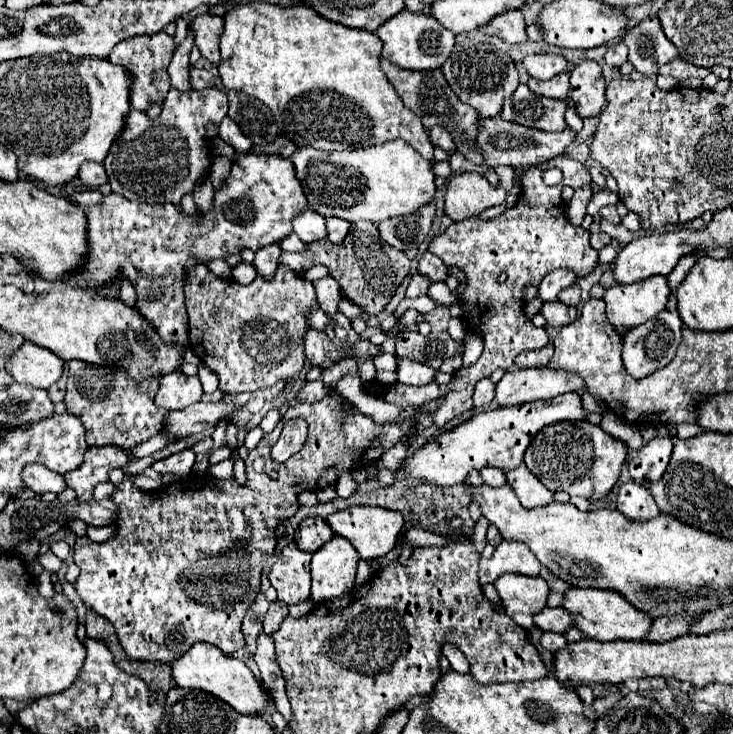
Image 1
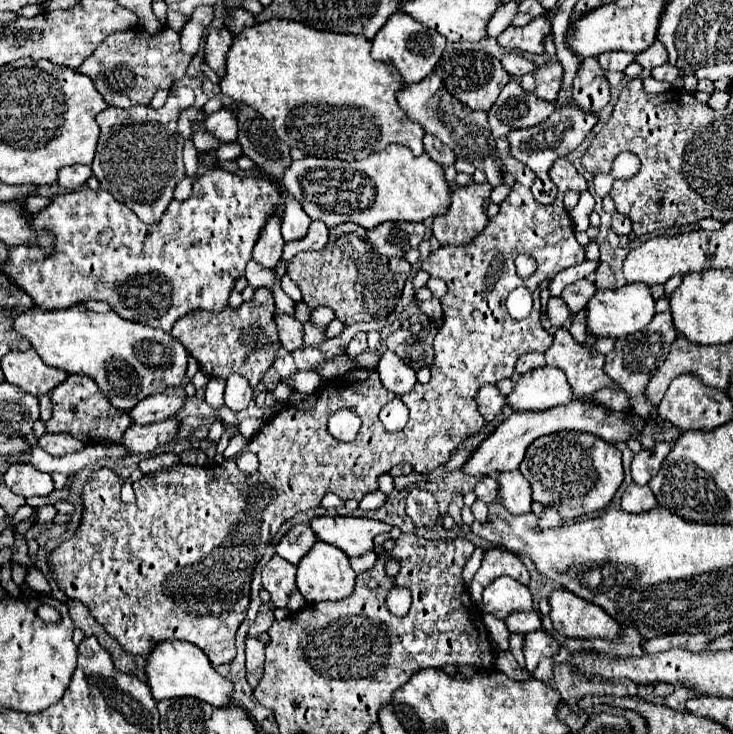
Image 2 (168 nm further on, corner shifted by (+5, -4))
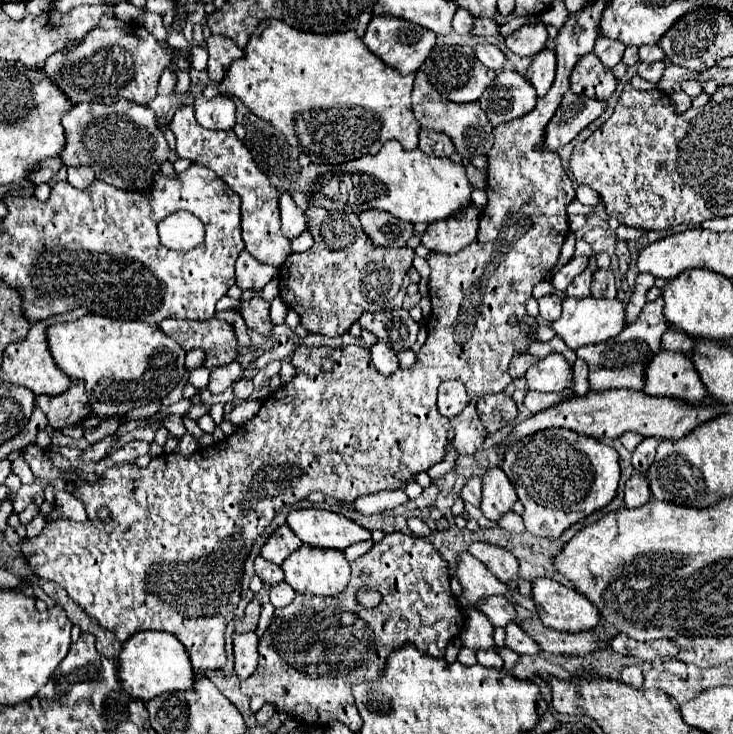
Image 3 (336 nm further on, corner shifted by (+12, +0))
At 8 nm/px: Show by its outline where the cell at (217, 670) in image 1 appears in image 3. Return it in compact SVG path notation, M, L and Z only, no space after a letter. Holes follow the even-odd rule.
M142 631L132 635L124 643L124 651L118 659L118 675L124 691L142 701L150 701L162 693L172 691L192 691L194 687L194 667L190 663L190 655L184 645L172 635L164 631Z

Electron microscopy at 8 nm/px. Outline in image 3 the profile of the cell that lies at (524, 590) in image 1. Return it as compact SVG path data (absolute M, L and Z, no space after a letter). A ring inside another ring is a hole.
M466 551L460 555L456 577L460 579L460 585L464 589L464 599L470 603L470 607L476 607L476 603L492 595L508 593L508 585L502 583L498 577L494 577L478 559L468 555Z

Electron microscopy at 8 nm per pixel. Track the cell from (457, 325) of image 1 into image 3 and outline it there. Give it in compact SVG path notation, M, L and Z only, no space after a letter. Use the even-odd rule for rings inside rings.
M376 343L376 345L372 345L372 361L374 361L374 365L376 365L376 369L382 373L382 375L392 375L392 373L396 373L398 369L400 369L400 361L398 361L398 357L396 357L396 353L386 345L386 343Z

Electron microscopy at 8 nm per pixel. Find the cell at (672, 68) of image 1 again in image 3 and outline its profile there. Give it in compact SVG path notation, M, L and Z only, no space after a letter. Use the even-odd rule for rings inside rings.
M656 61L656 63L650 63L650 65L640 63L640 67L638 67L638 75L640 75L642 79L646 79L646 81L658 83L660 77L662 77L662 73L664 73L664 67L666 67L664 61Z

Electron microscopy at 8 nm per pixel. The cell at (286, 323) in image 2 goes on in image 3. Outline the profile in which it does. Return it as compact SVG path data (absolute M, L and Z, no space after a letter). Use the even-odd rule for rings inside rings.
M254 297L246 303L240 303L240 313L250 329L264 337L272 337L272 321L270 321L270 301L264 301L260 297Z

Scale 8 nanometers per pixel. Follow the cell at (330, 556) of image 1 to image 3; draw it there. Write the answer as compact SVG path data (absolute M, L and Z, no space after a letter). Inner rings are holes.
M302 545L296 553L292 553L282 563L282 571L284 571L284 581L296 593L334 597L334 595L340 595L348 585L350 563L346 561L344 553L338 549L320 549L320 547L312 547L312 545Z

